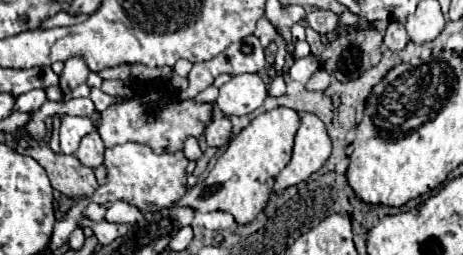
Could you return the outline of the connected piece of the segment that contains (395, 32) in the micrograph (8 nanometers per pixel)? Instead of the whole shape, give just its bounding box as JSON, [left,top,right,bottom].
[383,21,409,51]

